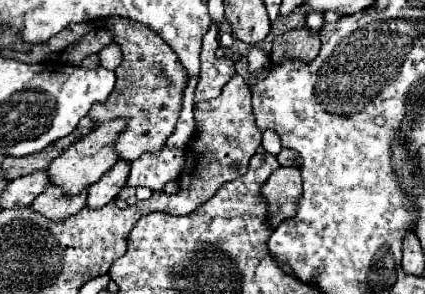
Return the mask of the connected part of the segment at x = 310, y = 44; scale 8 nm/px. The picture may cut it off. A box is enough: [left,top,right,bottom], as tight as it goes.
[271,24,321,62]

